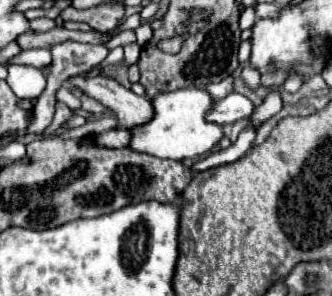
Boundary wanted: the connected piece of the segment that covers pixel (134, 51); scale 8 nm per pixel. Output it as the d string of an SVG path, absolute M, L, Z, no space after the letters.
M134 42L134 44L128 44L128 46L124 46L124 64L126 64L126 66L132 66L132 64L136 64L138 56L140 56L140 46L138 46L136 42Z

